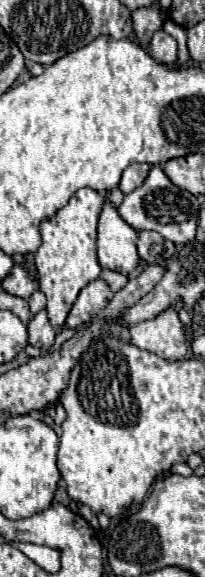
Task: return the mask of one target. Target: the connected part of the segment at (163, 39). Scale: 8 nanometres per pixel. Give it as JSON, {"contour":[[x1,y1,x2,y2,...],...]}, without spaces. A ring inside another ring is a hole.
{"contour":[[162,29,154,33,152,37,152,43,150,43,150,55,160,61,160,63,166,63,166,65,174,65,176,63,176,39,168,33,164,33]]}

